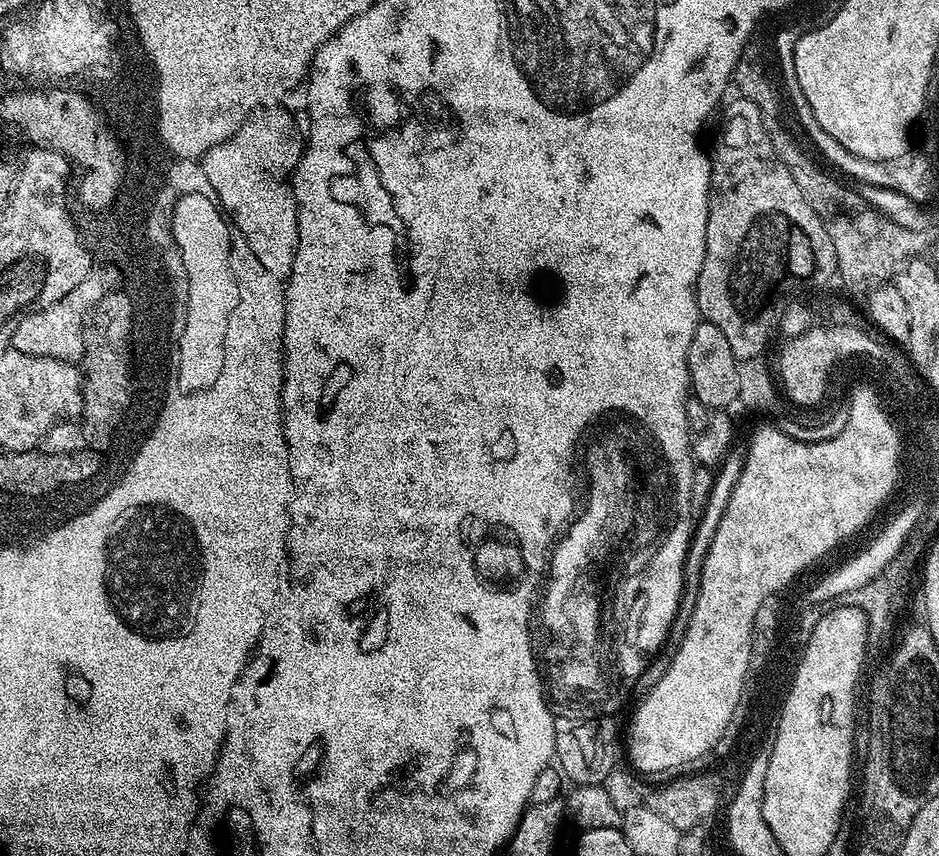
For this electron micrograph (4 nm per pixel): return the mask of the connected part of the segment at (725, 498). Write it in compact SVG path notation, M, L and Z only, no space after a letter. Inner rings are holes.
M737 438L733 440L732 447L728 450L728 455L724 457L719 465L720 473L716 476L716 481L712 484L712 489L708 492L708 501L704 504L704 513L699 513L698 519L694 524L692 541L688 543L686 550L686 558L684 559L684 581L682 582L682 594L678 602L678 610L672 619L672 625L668 627L668 636L664 639L664 646L659 652L655 653L649 659L648 665L642 670L642 674L634 685L634 692L637 697L643 698L648 695L650 690L654 690L654 686L658 686L658 682L662 682L662 674L666 674L666 670L670 666L673 656L680 649L682 638L686 638L686 630L690 630L690 618L694 618L694 606L698 602L698 590L702 582L702 566L706 562L706 554L710 554L710 544L714 542L714 534L718 530L718 522L722 522L722 514L726 510L726 502L730 502L730 494L734 490L734 486L738 482L740 472L744 468L744 457L746 455L746 444L743 439Z

